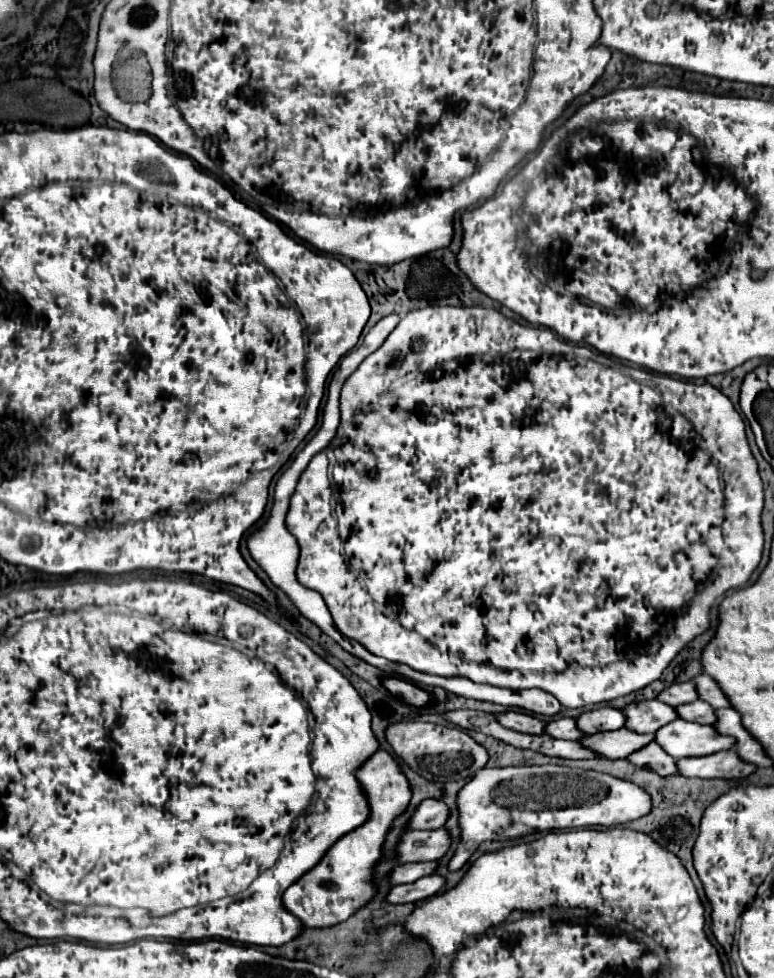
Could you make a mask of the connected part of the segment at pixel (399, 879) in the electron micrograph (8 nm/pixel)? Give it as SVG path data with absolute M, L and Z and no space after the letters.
M406 863L406 865L400 865L396 869L390 871L388 875L388 883L390 885L398 885L398 883L412 883L420 877L426 877L428 873L434 873L434 867L438 863Z

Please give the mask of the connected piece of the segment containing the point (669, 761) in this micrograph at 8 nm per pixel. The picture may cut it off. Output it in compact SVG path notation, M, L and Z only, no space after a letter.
M654 741L650 745L644 745L642 749L638 749L638 753L632 753L628 757L628 761L636 767L650 769L662 777L676 773L676 761Z

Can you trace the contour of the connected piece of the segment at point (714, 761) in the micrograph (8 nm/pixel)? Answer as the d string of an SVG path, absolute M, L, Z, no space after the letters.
M732 749L726 753L714 753L710 757L686 757L678 759L678 775L700 779L736 779L746 777L756 767L742 761Z

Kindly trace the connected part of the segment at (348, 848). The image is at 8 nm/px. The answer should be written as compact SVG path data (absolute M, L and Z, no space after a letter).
M378 749L374 755L370 755L368 761L362 763L362 767L356 773L358 783L362 785L362 791L366 793L366 799L370 801L370 821L366 825L360 825L358 829L346 833L346 837L340 837L340 841L336 841L326 855L322 857L322 861L318 865L314 865L314 869L306 871L294 885L290 885L284 895L282 895L282 905L288 913L292 913L294 917L298 917L302 921L304 927L330 927L336 925L340 921L346 921L356 909L360 909L362 905L366 905L372 897L374 897L374 887L370 883L372 879L372 865L380 859L380 849L384 843L384 837L392 825L392 819L402 813L408 807L410 801L410 785L406 781L406 777L402 775L402 771L398 769L396 761L382 749Z

